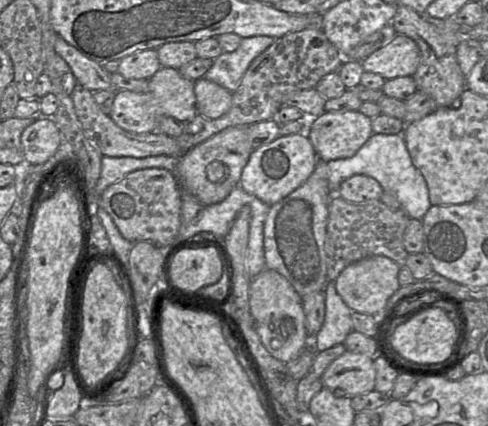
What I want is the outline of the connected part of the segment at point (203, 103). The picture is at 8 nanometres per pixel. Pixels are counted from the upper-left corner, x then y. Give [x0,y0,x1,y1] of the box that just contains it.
[194,77,232,119]

